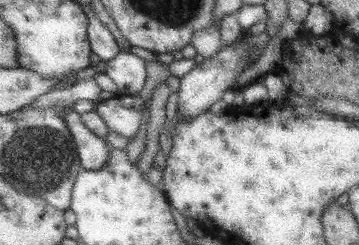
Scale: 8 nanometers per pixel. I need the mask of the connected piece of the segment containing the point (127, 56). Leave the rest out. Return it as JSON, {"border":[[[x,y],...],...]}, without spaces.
{"border":[[[119,52],[106,61],[104,73],[115,84],[117,96],[134,96],[146,79],[145,61],[131,52]]]}

